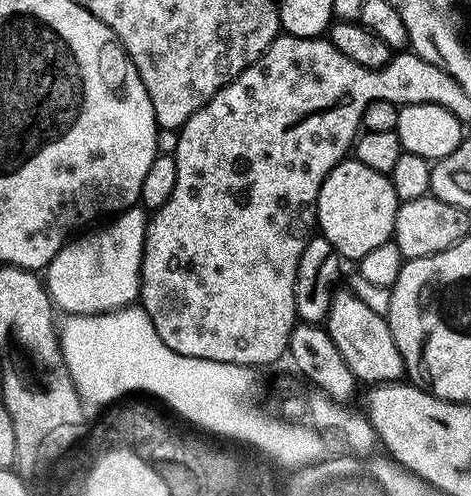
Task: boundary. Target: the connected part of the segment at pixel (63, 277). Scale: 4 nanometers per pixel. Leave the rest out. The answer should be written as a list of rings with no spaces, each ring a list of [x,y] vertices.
[[[141,208],[123,210],[110,222],[113,222],[110,226],[105,226],[94,234],[82,233],[66,242],[49,261],[43,281],[58,311],[66,310],[64,313],[69,316],[107,314],[110,310],[119,310],[138,301],[147,225],[146,211]]]

